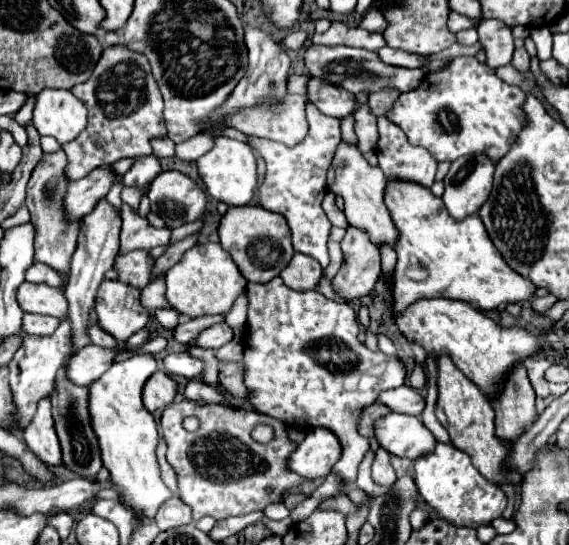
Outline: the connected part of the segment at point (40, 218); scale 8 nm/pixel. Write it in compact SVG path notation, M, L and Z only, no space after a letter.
M62 151L44 155L42 161L32 171L32 177L28 181L28 191L26 191L28 193L26 207L32 215L30 223L36 229L34 261L50 265L54 271L58 271L64 277L64 285L60 285L60 289L64 289L68 283L70 259L72 259L72 253L76 251L76 243L78 243L76 239L78 239L78 231L82 225L82 219L70 219L68 211L64 209L64 197L66 197L66 191L70 185L70 179L66 177L66 165L68 165L68 159Z

